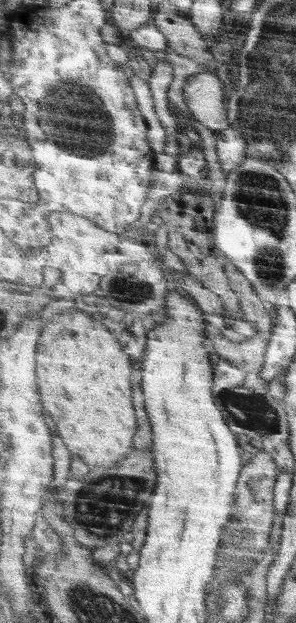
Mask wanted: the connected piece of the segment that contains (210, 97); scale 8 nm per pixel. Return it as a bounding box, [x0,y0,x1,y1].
[184,72,233,132]

